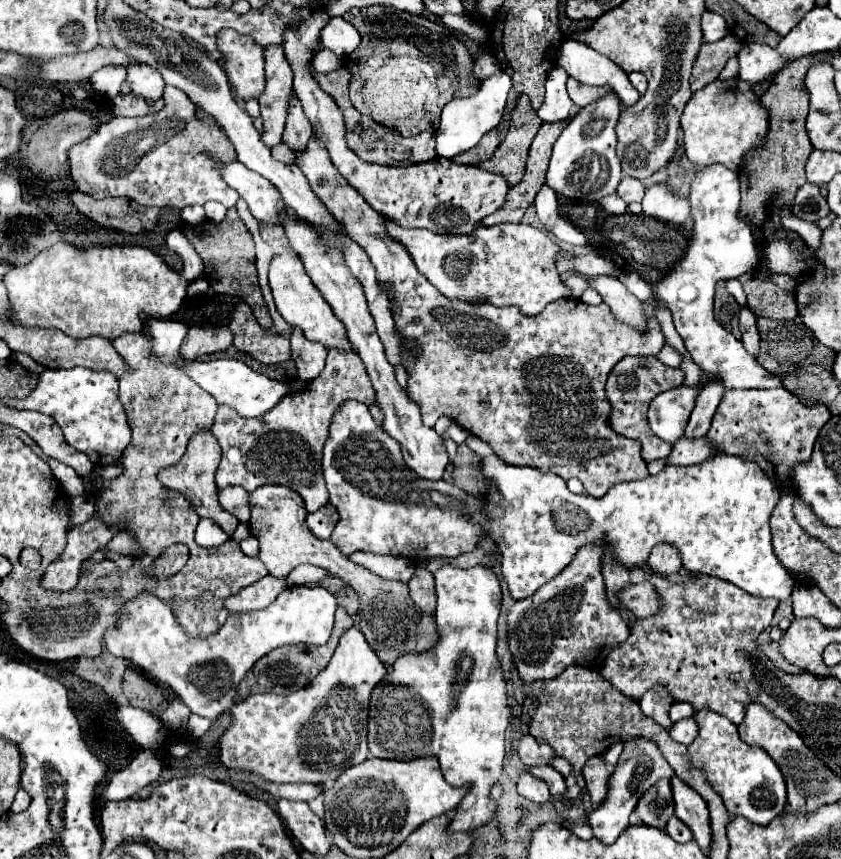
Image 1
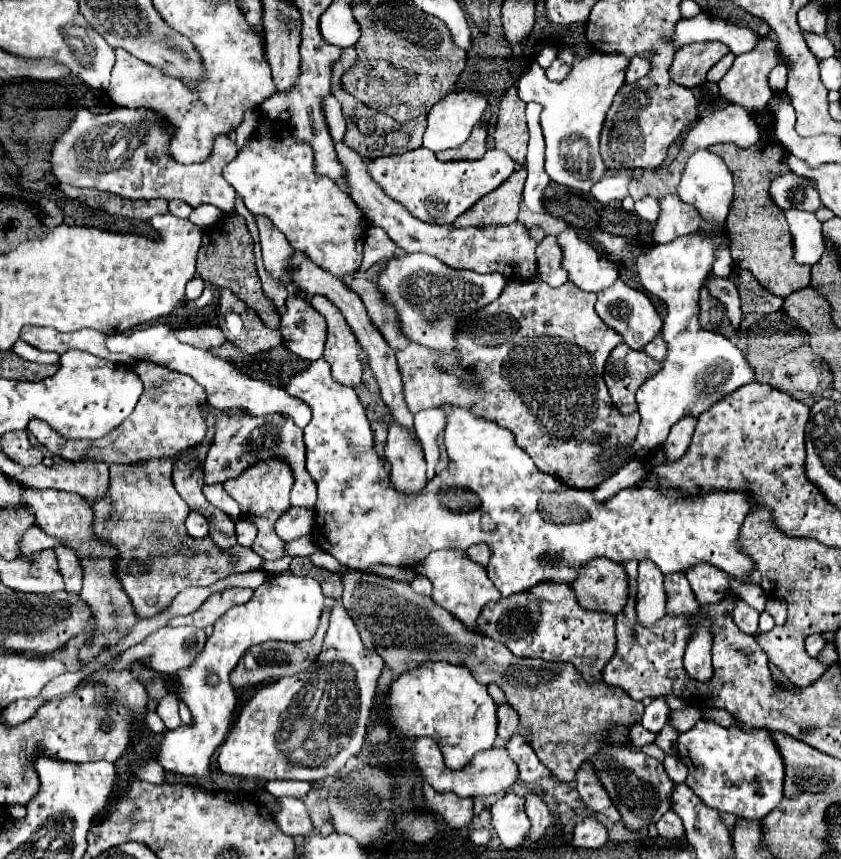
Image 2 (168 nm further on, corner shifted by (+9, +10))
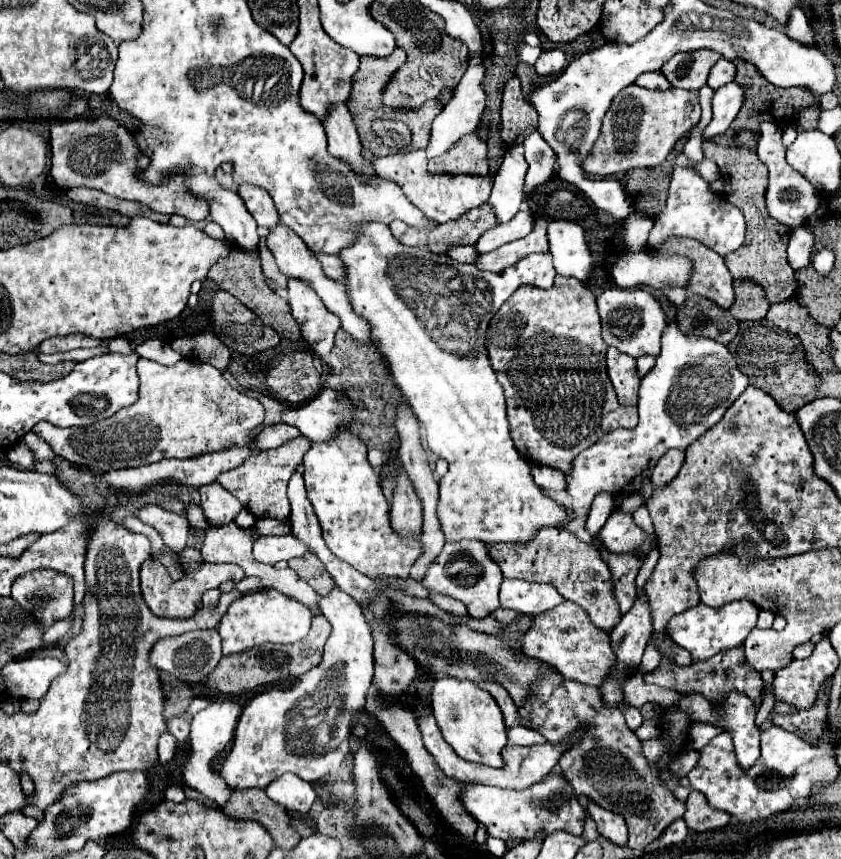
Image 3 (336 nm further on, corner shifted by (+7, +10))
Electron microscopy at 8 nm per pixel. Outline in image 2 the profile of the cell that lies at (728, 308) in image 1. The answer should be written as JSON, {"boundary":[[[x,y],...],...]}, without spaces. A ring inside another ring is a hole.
{"boundary":[[[706,286],[700,290],[700,324],[706,330],[716,330],[728,338],[732,338],[736,334],[736,330],[732,328],[724,304],[720,304],[720,300],[716,300]]]}

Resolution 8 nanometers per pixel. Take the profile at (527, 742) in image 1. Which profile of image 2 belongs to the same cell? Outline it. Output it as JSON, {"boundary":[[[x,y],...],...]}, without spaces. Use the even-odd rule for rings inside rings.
{"boundary":[[[508,704],[498,706],[498,744],[506,744],[518,732],[518,714]]]}

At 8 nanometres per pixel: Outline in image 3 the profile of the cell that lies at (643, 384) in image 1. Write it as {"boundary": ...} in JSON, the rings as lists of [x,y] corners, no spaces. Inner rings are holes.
{"boundary":[[[608,348],[606,362],[608,362],[608,376],[616,388],[618,400],[622,404],[636,406],[640,386],[640,376],[636,374],[636,360],[618,352],[616,348]]]}

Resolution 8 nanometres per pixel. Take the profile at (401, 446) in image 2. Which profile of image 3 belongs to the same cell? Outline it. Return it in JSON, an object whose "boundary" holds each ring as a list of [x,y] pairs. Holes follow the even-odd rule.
{"boundary":[[[400,470],[398,486],[394,490],[390,520],[392,520],[392,528],[402,538],[418,536],[422,532],[422,504],[404,470]]]}

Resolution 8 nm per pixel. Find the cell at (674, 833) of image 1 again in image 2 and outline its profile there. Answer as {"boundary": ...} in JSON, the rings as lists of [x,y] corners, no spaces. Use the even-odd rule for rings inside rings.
{"boundary":[[[668,810],[658,822],[656,822],[656,828],[658,828],[658,834],[666,840],[674,840],[674,838],[682,838],[684,836],[684,828],[682,828],[682,820],[672,812]]]}

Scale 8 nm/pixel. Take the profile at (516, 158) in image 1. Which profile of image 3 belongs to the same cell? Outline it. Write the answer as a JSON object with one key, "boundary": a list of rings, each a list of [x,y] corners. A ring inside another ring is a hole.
{"boundary":[[[514,76],[504,86],[502,98],[502,140],[506,144],[522,144],[530,132],[536,130],[538,114],[532,104],[524,100],[520,80]]]}

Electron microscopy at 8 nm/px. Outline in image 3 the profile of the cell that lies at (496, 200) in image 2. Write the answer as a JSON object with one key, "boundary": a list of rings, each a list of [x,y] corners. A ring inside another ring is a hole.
{"boundary":[[[484,204],[480,208],[472,208],[460,220],[438,224],[434,230],[428,232],[426,244],[428,244],[430,252],[446,254],[448,248],[452,248],[452,246],[474,244],[486,230],[490,230],[496,224],[498,222],[494,218],[492,208],[488,204]]]}

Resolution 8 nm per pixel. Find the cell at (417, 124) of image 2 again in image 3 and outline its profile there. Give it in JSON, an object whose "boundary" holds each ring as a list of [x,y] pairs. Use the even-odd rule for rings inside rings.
{"boundary":[[[396,48],[388,58],[364,56],[362,62],[360,62],[360,70],[354,76],[352,94],[350,94],[350,100],[346,104],[348,104],[348,108],[352,112],[354,124],[358,128],[360,142],[366,148],[374,148],[374,136],[378,136],[378,140],[382,140],[382,144],[394,144],[394,146],[398,146],[398,152],[418,150],[418,148],[426,148],[428,146],[432,120],[444,108],[444,104],[440,100],[426,100],[426,104],[422,104],[418,108],[412,108],[412,110],[390,108],[390,106],[382,104],[382,94],[386,90],[386,84],[392,80],[394,72],[404,62],[406,62],[406,52],[402,48]]]}

